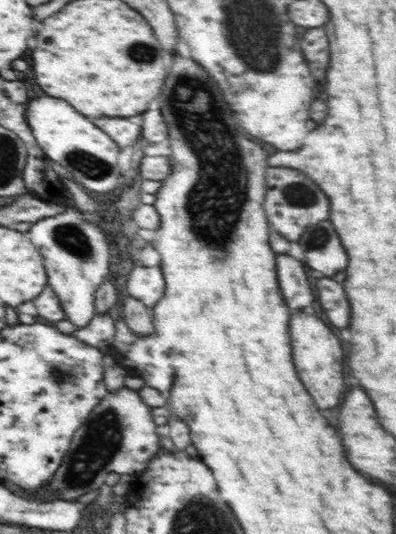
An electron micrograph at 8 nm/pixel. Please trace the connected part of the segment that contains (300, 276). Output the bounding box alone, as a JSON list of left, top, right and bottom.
[277,253,315,311]

